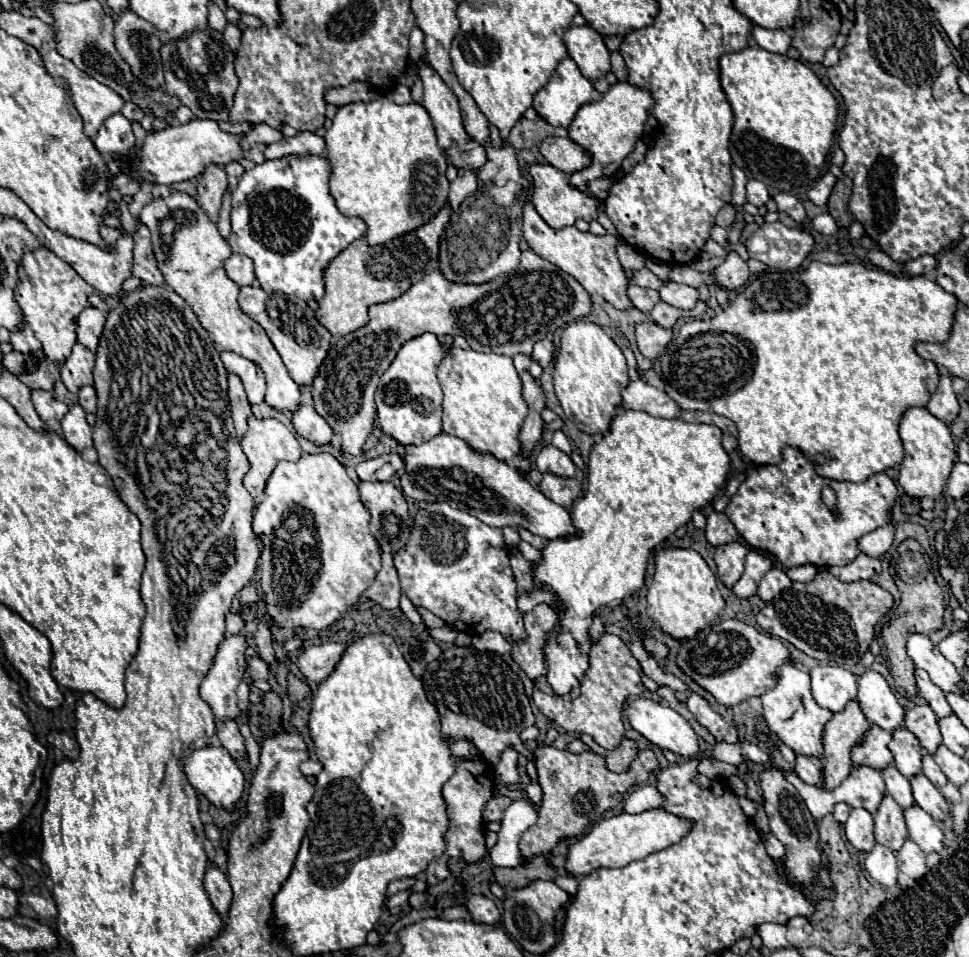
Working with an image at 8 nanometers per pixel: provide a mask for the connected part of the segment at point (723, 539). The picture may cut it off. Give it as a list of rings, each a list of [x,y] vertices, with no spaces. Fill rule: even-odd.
[[[712,512],[708,516],[708,524],[706,524],[706,542],[710,546],[724,546],[724,544],[732,544],[734,540],[740,540],[738,538],[738,532],[736,532],[736,538],[734,538],[734,526],[730,524],[728,516],[722,514],[722,512]]]

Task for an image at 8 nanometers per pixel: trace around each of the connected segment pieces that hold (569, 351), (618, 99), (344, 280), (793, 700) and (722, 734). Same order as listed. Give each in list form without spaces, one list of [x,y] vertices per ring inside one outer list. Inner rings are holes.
[[[592,322],[566,324],[560,336],[560,348],[554,364],[554,390],[564,414],[584,424],[582,432],[606,432],[612,412],[620,406],[620,392],[628,384],[626,358],[614,338]]]
[[[616,82],[600,100],[584,104],[578,110],[578,114],[574,116],[568,128],[568,138],[574,140],[578,146],[582,146],[590,154],[590,166],[570,174],[570,184],[576,190],[588,192],[590,180],[606,176],[606,174],[614,174],[620,168],[628,152],[634,150],[634,144],[644,130],[644,122],[648,118],[648,110],[652,108],[652,104],[654,100],[650,92],[634,88],[626,82]]]
[[[442,208],[434,220],[422,228],[386,242],[386,246],[370,248],[364,240],[344,248],[322,272],[324,296],[318,300],[316,318],[332,336],[346,336],[368,320],[368,306],[388,302],[402,296],[412,284],[438,268],[438,240],[450,218],[450,208]],[[378,272],[378,276],[376,276]],[[400,278],[400,280],[392,280]]]
[[[784,662],[776,670],[776,686],[766,690],[760,700],[764,706],[764,720],[772,728],[772,732],[790,746],[796,754],[816,756],[822,758],[822,730],[824,724],[832,718],[832,712],[818,706],[810,692],[810,676],[808,672],[800,670],[794,662]]]
[[[690,694],[686,706],[694,714],[694,718],[716,738],[716,742],[728,742],[728,744],[736,744],[738,742],[736,726],[728,724],[720,714],[716,714],[702,696]]]

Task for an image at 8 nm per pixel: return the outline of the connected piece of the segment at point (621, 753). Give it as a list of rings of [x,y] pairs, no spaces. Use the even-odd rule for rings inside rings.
[[[580,734],[580,740],[588,746],[588,750],[604,756],[606,768],[612,770],[612,772],[624,772],[630,766],[630,762],[634,760],[636,752],[638,752],[634,740],[628,740],[628,738],[624,738],[612,752],[608,752],[608,750],[600,748],[598,744],[594,744],[594,740],[590,740],[590,736],[586,736],[586,734]]]

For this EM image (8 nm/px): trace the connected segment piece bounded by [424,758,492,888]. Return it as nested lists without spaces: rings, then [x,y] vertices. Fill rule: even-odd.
[[[478,758],[478,760],[456,760],[456,772],[454,776],[444,784],[442,796],[446,802],[446,814],[448,814],[448,830],[444,834],[446,838],[446,850],[440,858],[428,864],[426,872],[426,884],[428,888],[436,886],[438,882],[446,880],[450,876],[448,862],[452,858],[462,860],[466,864],[476,864],[486,856],[486,846],[484,846],[484,824],[482,824],[482,808],[486,802],[492,798],[492,778],[488,778],[488,764]]]

